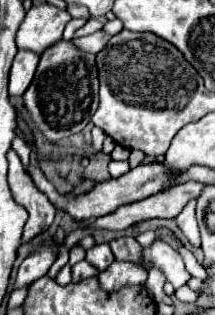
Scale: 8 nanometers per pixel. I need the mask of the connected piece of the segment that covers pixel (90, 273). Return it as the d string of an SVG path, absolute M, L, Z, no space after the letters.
M78 261L76 265L72 265L72 281L80 281L80 279L88 279L88 277L96 277L98 269L94 269L94 265L90 265L88 261Z

